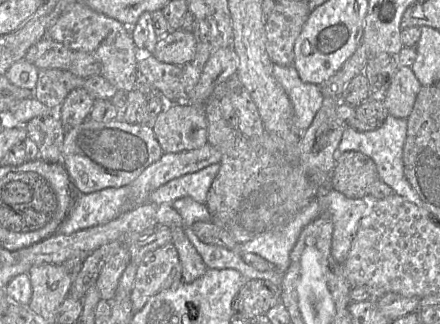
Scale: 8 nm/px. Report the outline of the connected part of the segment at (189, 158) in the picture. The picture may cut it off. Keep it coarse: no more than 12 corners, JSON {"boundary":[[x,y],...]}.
{"boundary":[[209,143],[164,153],[129,184],[122,213],[150,203],[170,180],[217,164]]}

